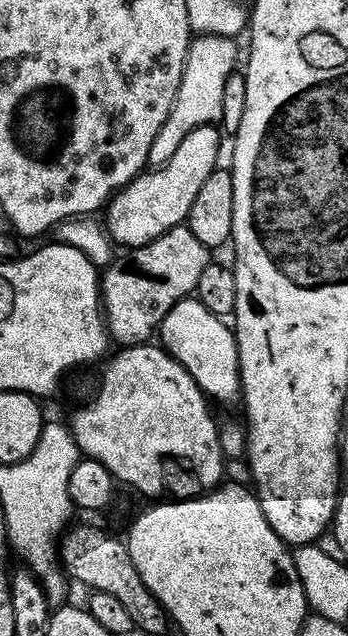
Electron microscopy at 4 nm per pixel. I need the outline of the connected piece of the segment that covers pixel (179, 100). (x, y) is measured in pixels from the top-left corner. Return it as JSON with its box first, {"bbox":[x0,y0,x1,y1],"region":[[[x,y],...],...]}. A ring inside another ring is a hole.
{"bbox":[150,34,237,161],"region":[[[198,34],[190,40],[187,59],[185,60],[183,77],[180,80],[179,91],[176,92],[175,103],[167,122],[155,135],[150,160],[164,161],[174,153],[186,135],[198,129],[199,126],[218,122],[222,115],[223,87],[230,73],[234,72],[237,61],[237,44],[234,38],[221,35]]]}

